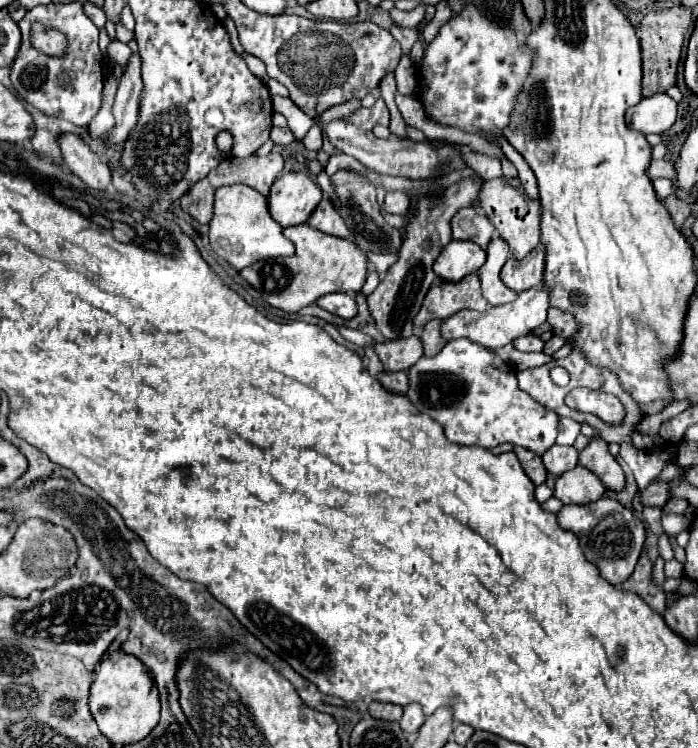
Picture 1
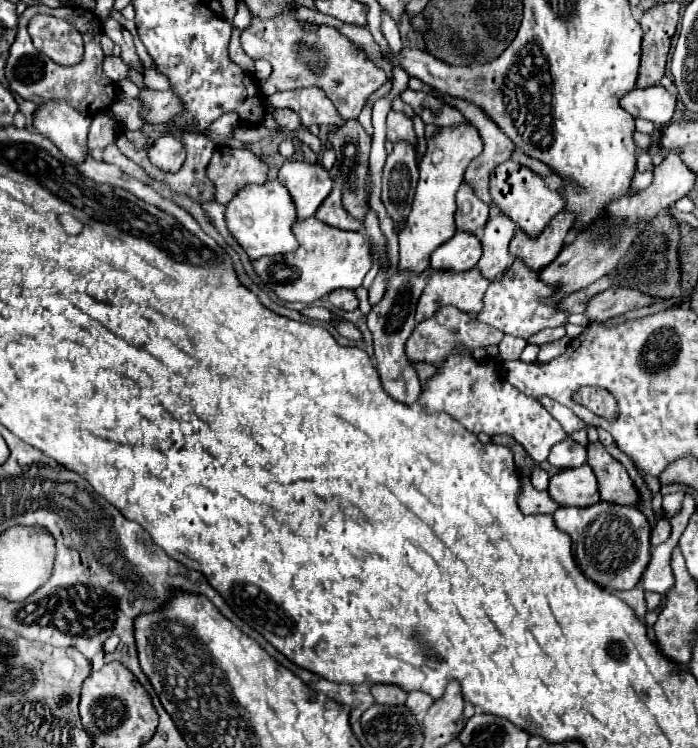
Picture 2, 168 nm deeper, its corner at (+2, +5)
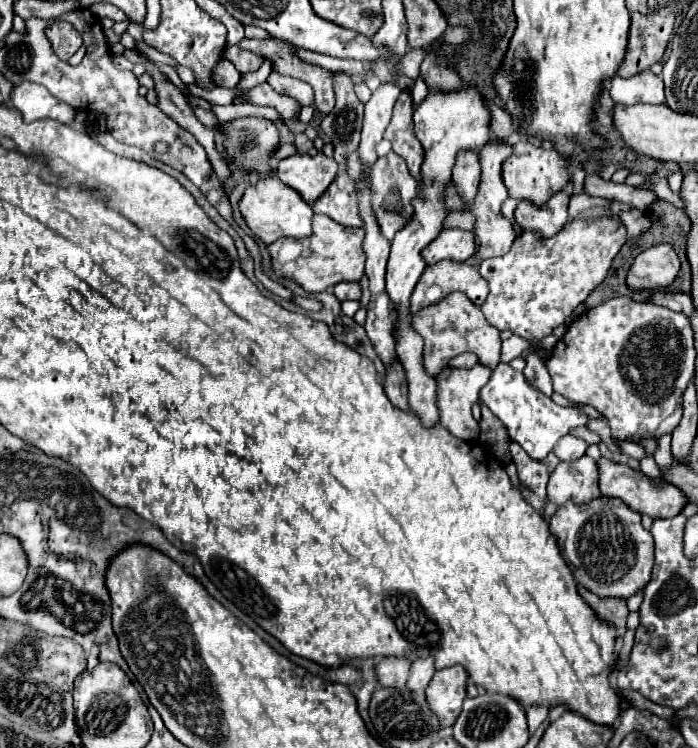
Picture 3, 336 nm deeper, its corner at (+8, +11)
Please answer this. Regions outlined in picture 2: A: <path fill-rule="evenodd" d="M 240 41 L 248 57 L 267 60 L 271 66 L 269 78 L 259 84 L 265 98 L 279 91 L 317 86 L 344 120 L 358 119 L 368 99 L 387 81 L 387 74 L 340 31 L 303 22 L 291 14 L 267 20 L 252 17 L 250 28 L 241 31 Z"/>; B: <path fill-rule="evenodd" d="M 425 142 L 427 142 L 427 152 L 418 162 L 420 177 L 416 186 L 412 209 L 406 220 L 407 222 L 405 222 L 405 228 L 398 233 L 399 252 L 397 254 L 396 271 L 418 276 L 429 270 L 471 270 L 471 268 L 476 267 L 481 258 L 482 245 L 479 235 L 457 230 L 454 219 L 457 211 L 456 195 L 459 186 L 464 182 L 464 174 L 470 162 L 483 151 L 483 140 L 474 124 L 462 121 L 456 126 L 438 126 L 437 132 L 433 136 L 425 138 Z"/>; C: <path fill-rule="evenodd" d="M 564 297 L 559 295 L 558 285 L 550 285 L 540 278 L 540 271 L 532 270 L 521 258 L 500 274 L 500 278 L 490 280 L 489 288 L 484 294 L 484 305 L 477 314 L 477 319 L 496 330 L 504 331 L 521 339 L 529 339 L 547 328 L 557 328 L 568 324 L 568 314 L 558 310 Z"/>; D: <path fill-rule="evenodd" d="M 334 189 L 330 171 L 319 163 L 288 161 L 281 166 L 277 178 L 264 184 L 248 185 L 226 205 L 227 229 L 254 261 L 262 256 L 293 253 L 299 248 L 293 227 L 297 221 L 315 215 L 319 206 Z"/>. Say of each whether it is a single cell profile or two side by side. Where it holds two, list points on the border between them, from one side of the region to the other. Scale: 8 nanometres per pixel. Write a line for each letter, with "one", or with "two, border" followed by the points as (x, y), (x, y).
A: one
B: two, border (458, 231), (430, 254), (430, 269)
C: one
D: two, border (277, 178), (288, 191), (296, 208), (298, 220)

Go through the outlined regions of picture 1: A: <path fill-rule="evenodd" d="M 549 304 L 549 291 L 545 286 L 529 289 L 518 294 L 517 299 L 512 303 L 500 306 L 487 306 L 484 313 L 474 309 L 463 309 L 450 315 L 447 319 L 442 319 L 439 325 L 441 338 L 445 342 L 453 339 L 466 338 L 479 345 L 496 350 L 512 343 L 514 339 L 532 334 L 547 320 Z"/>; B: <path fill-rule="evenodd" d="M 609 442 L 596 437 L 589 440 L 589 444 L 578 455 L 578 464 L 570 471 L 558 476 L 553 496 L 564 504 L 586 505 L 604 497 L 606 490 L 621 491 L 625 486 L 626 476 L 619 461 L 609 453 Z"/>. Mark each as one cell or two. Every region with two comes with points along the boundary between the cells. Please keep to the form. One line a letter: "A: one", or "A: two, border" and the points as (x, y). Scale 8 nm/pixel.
A: one
B: two, border (577, 464), (588, 468), (602, 482), (606, 489)

